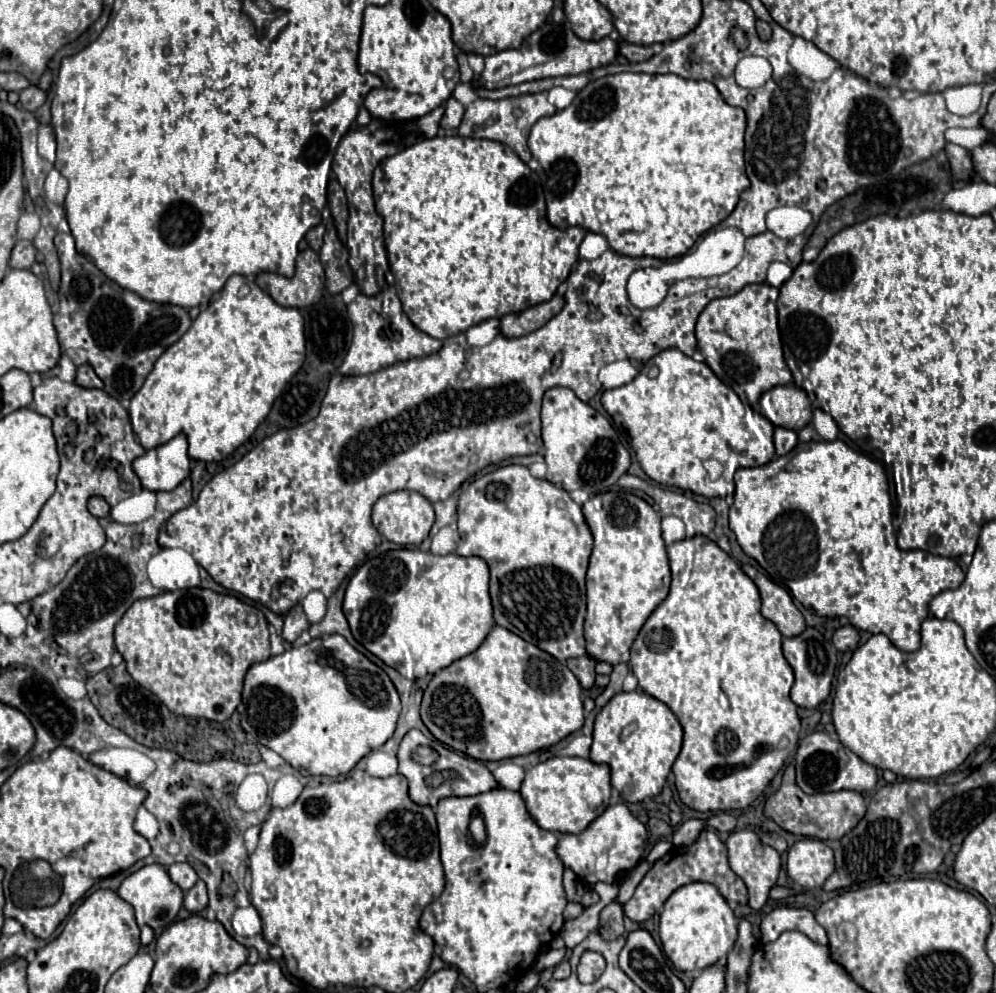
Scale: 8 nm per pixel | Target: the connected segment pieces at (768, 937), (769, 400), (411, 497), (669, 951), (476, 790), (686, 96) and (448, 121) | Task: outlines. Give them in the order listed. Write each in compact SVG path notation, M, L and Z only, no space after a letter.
M775 908L763 918L759 930L761 942L775 942L783 932L799 930L815 944L827 944L825 930L817 924L813 912L807 908Z
M775 386L759 400L761 414L773 424L789 430L801 430L811 422L811 402L805 390L797 386Z
M399 490L399 492L381 496L373 506L371 518L373 518L373 524L379 530L379 534L383 538L387 538L389 542L395 542L399 546L407 546L407 544L419 546L429 536L429 530L435 522L435 512L433 512L433 504L427 498L423 498L419 492Z
M691 882L675 890L659 918L659 938L667 958L683 972L703 970L725 958L737 939L738 918L719 890L707 882Z
M409 730L405 734L405 738L399 744L397 760L399 760L399 774L403 774L409 780L409 796L417 804L435 806L437 800L447 798L447 796L475 796L497 786L487 766L483 766L479 760L459 756L457 752L445 748L443 744L441 744L441 754L439 754L433 748L433 742L427 736L423 736L419 730Z
M621 72L621 74L607 74L603 78L591 80L583 90L577 92L575 100L561 112L553 116L539 118L529 134L529 150L533 158L539 162L537 176L543 186L543 194L547 200L547 218L553 226L567 228L567 226L581 226L589 232L605 234L609 246L625 256L651 256L659 260L671 260L683 256L695 240L725 220L731 210L737 206L741 192L749 186L749 178L745 174L745 160L743 160L743 134L745 134L747 118L743 108L729 106L719 90L707 80L685 80L675 74L635 74L635 72Z
M451 96L447 102L445 102L445 114L441 118L441 126L443 128L457 128L461 118L463 118L463 112L465 108Z

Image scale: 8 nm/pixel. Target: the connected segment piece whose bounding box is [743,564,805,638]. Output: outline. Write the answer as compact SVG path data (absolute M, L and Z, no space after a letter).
M749 564L743 566L743 572L755 582L755 586L761 592L761 600L763 600L761 614L767 620L771 620L783 636L787 636L787 638L799 636L805 630L805 618L793 604L793 598L789 596L789 592L785 588L773 584L767 576L757 572Z

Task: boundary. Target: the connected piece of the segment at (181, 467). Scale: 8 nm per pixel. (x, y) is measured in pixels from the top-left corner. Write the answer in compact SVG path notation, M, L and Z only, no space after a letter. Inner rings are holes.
M183 434L133 460L133 470L143 488L153 492L173 490L179 486L179 482L189 476L189 466L191 458L187 454L187 438Z

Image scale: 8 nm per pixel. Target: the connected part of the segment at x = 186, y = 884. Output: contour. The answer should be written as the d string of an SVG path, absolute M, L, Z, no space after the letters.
M171 864L169 868L167 868L167 872L169 872L169 876L171 876L171 880L175 882L175 884L179 884L185 892L197 882L197 874L195 874L195 870L189 866L189 864Z

